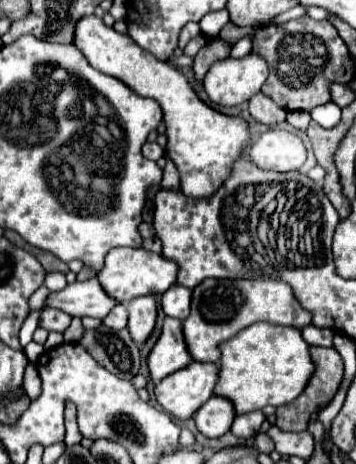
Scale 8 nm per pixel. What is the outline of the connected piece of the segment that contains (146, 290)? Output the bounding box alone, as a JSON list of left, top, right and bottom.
[99,247,179,305]

